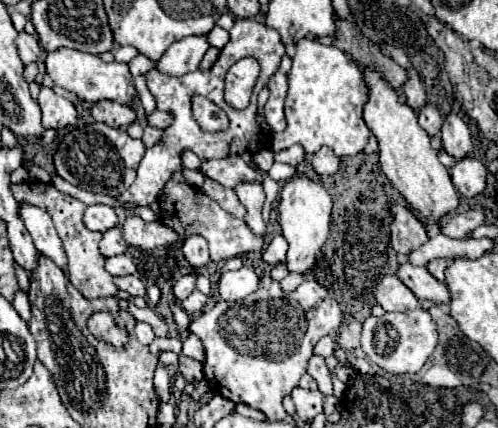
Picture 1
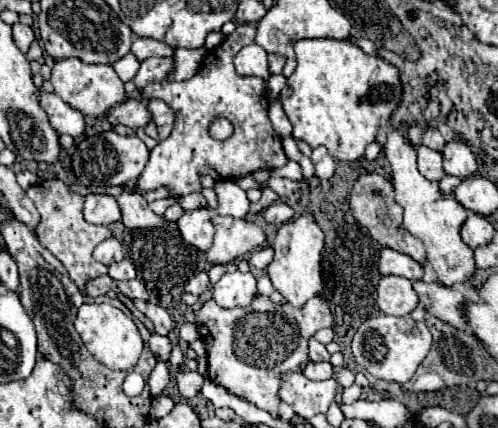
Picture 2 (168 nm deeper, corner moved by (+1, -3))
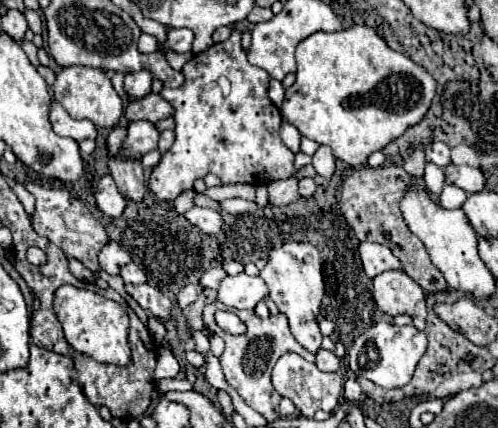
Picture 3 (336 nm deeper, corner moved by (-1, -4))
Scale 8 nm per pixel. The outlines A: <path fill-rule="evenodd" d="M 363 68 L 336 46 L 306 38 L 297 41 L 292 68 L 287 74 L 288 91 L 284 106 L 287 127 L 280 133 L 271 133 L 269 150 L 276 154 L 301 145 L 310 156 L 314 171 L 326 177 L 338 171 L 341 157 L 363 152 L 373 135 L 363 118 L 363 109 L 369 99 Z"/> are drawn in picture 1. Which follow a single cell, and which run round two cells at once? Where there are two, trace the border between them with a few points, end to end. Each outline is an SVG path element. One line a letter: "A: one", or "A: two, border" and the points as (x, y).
A: two, border (310, 156), (324, 145), (339, 158)

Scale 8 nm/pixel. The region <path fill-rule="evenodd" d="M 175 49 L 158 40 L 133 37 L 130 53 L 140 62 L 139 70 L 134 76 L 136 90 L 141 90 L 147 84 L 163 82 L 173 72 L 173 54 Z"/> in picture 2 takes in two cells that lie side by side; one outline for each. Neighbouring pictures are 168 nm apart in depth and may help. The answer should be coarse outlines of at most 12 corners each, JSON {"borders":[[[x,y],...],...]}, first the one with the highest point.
{"borders":[[[133,37],[130,53],[138,62],[173,56],[171,46],[158,40]],[[173,56],[140,62],[136,90],[163,82],[173,72]]]}

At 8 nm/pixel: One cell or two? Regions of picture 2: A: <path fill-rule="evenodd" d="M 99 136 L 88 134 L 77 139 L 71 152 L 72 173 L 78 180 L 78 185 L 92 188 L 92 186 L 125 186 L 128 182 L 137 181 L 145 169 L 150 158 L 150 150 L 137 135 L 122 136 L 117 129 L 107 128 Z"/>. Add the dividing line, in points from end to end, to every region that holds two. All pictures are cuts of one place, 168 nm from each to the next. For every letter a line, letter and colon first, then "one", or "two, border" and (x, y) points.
A: one

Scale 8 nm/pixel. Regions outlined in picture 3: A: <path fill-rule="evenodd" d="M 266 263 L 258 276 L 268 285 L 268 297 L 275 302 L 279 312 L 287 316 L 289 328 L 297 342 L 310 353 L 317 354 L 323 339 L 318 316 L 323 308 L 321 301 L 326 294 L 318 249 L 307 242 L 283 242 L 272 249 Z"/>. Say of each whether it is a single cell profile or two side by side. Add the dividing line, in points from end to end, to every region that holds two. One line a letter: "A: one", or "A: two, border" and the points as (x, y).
A: one

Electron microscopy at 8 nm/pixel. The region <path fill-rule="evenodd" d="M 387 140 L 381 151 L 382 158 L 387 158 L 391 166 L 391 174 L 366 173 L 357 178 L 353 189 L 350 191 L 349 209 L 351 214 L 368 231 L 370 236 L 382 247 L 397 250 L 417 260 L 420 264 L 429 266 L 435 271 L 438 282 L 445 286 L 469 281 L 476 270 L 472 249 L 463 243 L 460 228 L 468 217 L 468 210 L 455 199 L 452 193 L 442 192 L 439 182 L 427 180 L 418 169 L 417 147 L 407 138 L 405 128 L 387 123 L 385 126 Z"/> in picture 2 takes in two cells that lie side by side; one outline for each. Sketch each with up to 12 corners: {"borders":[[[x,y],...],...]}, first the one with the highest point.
{"borders":[[[387,123],[403,226],[445,286],[476,270],[460,228],[468,210],[418,169],[405,128]],[[366,173],[351,214],[382,247],[426,265],[423,242],[403,226],[389,176]]]}

